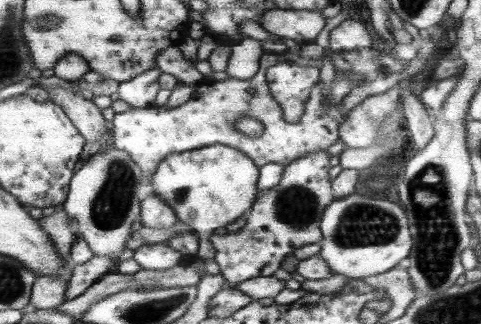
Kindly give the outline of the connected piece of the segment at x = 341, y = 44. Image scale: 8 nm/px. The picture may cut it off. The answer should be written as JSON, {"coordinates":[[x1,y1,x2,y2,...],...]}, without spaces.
{"coordinates":[[355,18,345,19,329,35,329,48,335,53,365,49,375,43,369,27]]}

